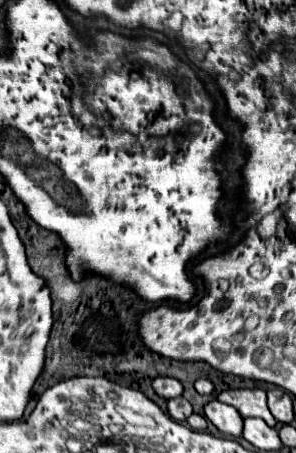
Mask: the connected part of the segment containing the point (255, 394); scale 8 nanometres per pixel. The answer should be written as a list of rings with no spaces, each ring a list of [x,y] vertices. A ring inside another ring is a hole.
[[[251,388],[251,390],[223,390],[217,394],[217,400],[223,404],[229,404],[237,408],[237,412],[243,418],[261,418],[269,426],[275,426],[277,420],[271,416],[265,400],[265,390],[261,388]]]

